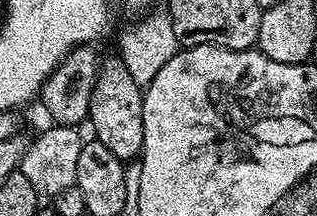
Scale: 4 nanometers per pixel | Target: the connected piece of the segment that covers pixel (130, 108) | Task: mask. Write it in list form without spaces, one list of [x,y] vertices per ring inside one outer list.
[[[119,55],[102,58],[89,103],[89,126],[95,132],[92,133],[94,140],[105,143],[105,147],[109,147],[109,151],[124,163],[134,162],[143,152],[143,91],[144,86],[129,75]]]

